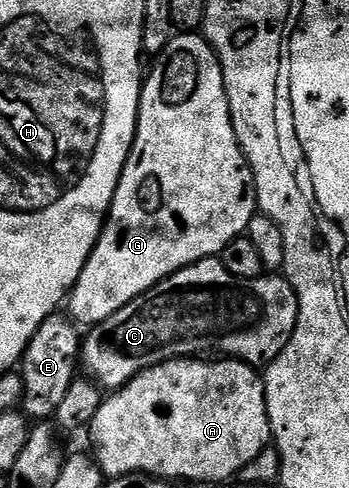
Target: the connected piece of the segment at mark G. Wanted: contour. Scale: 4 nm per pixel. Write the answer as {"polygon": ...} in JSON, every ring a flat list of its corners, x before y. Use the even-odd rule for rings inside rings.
{"polygon":[[181,31,170,36,167,47,161,53,156,54,154,61,157,62,154,63,150,73,148,70,141,87,141,102,137,112,137,134,133,140,127,163,121,172,113,201,109,204,105,226,101,228,99,239,95,243,79,279,67,294,68,316,81,327,83,325,85,325,84,327,101,325,111,315,115,315,115,311,127,307,127,303,131,303,131,299,141,297,151,287,155,287,160,281,179,272,183,267,193,265,196,261,202,261,208,257,217,257,223,251,223,247,227,247,227,243,231,243,236,237,242,236,248,230,251,219,258,212,257,188,253,185,253,172,239,147,237,136,233,130,223,71,213,46,205,40,200,32]]}

